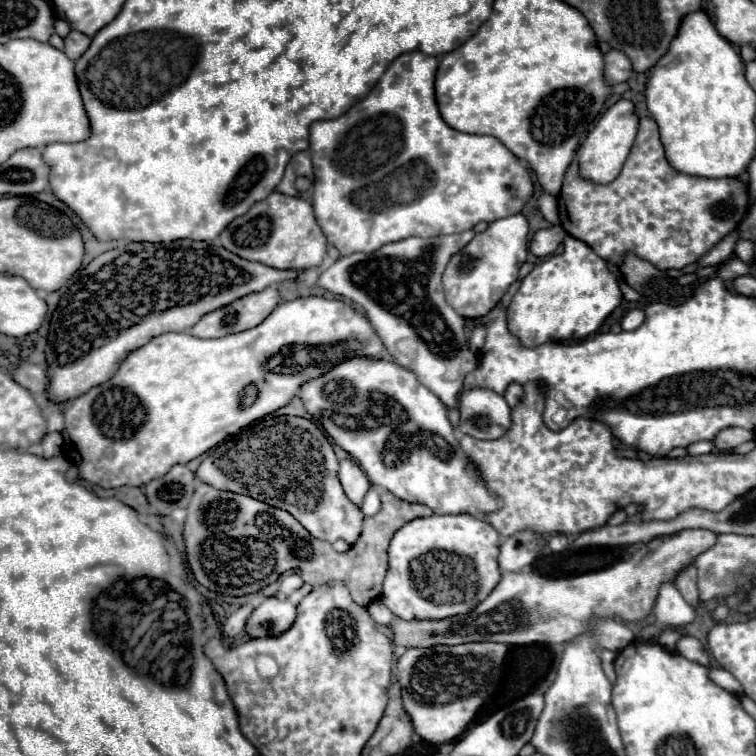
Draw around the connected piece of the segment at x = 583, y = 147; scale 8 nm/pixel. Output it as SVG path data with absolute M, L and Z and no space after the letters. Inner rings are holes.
M629 100L615 102L597 120L597 124L587 134L587 138L577 146L575 158L577 158L577 166L579 166L579 176L583 180L589 180L589 182L595 182L595 184L613 182L619 176L619 172L621 172L621 168L623 168L623 164L629 156L629 150L631 150L635 134L637 134L637 124L639 124L639 116L635 114L633 102L629 102Z

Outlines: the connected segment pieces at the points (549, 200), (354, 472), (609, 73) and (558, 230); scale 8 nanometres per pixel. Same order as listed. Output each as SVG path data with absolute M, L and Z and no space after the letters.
M545 193L538 198L537 203L539 210L547 221L552 225L560 224L557 199L555 197Z
M341 460L339 482L341 482L343 490L345 490L345 496L353 504L361 506L363 504L363 498L365 498L365 494L367 494L367 490L369 490L371 484L369 484L365 472L353 460Z
M609 50L605 54L605 84L607 86L617 86L625 80L629 80L629 76L633 74L629 58L623 52L613 52Z
M551 226L547 230L539 230L539 232L535 232L535 236L529 244L529 250L539 258L551 256L557 250L557 246L563 242L565 236L567 236L567 232L561 226Z

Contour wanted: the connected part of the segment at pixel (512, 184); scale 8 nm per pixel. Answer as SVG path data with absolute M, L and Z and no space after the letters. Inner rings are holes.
M421 52L401 54L395 62L389 64L389 68L381 76L381 80L375 84L375 88L363 100L353 104L345 114L341 114L339 118L333 118L333 120L319 120L319 122L311 124L309 154L313 160L313 168L315 168L315 186L313 186L315 220L321 226L321 230L325 232L327 242L333 244L343 256L347 256L349 252L373 252L373 248L381 248L381 244L391 244L391 242L397 242L397 240L403 240L409 236L429 238L429 236L443 236L443 234L457 234L463 230L471 230L477 222L483 222L483 220L495 222L499 218L507 218L509 214L517 214L523 208L523 204L527 202L527 198L533 194L533 184L531 184L531 176L529 176L527 168L523 168L519 164L519 160L497 138L463 134L443 122L443 118L437 110L437 104L435 104L435 90L433 90L437 62L439 62L437 58L425 56Z

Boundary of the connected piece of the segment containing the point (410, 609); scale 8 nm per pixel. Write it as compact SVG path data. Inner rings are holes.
M433 514L429 518L415 518L415 520L407 522L403 528L399 528L395 532L395 536L391 538L391 544L389 544L389 570L387 570L387 576L385 576L385 582L383 582L381 600L395 616L401 616L403 620L413 620L413 618L417 618L417 620L423 620L423 618L437 620L437 618L449 618L449 616L471 612L481 600L485 600L485 596L497 586L497 580L501 578L501 572L497 568L497 552L499 552L499 534L487 522L483 522L481 518L473 518L471 514L445 514L445 516Z

